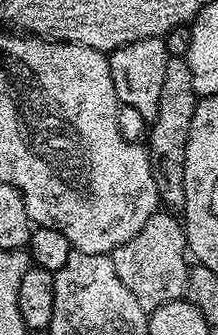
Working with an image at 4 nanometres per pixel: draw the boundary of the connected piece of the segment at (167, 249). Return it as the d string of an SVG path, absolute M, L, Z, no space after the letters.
M165 210L155 212L133 239L115 248L110 255L117 276L148 314L170 301L182 299L187 289L189 245L186 229L172 216L172 213Z

